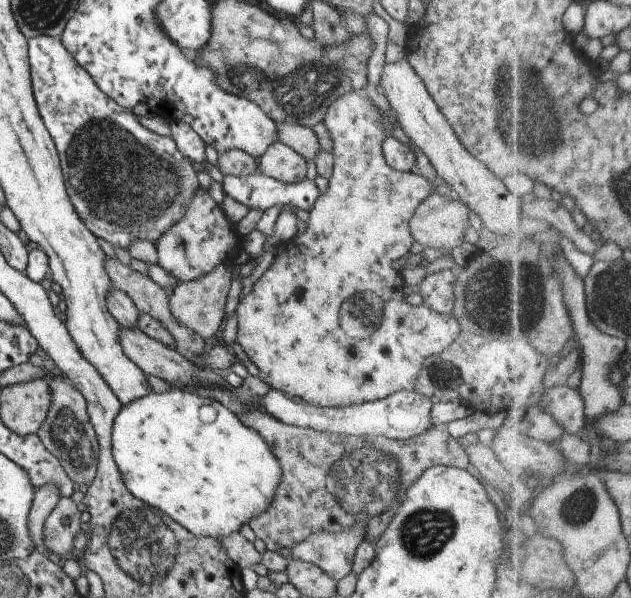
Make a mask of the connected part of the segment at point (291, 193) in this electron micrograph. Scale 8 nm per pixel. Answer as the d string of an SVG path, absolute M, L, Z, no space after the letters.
M259 169L245 176L222 175L223 195L231 197L249 210L263 212L279 204L309 211L320 195L316 185L306 178L297 184L287 184L265 176Z

